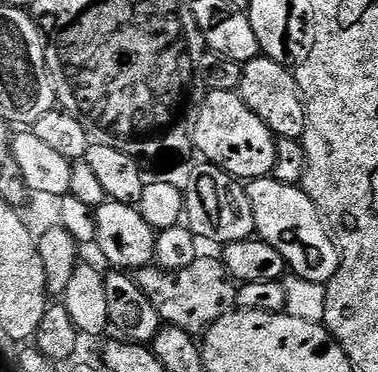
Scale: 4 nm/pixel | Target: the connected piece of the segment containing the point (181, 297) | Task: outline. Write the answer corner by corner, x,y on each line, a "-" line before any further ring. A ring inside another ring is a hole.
199,255
188,267
168,271
157,263
145,265
133,274
134,281
144,291
148,303
156,307
156,315
167,325
180,327
195,335
205,334
225,313
231,312
238,304
238,285
224,263
217,256

